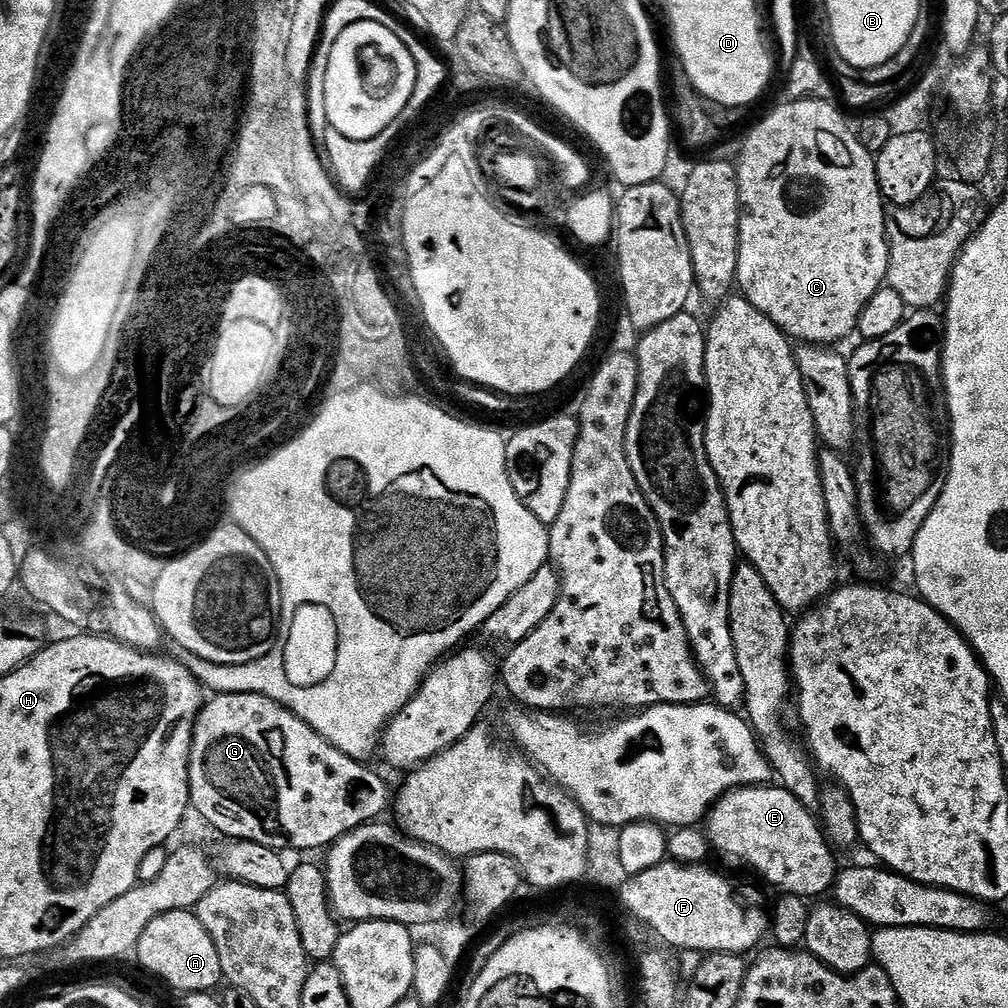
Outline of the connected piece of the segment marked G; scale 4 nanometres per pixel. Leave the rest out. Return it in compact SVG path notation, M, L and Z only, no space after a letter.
M225 692L211 697L196 713L196 723L192 726L192 749L190 750L190 762L188 763L188 791L190 804L206 823L212 828L217 828L224 838L238 840L252 840L267 848L285 850L284 848L321 848L327 849L336 843L345 832L352 832L363 824L371 824L379 821L380 816L389 808L394 800L394 792L388 789L388 784L376 772L364 768L361 761L353 756L347 756L342 750L338 750L322 734L315 732L311 726L298 718L289 708L283 708L278 702L261 696L258 692Z

